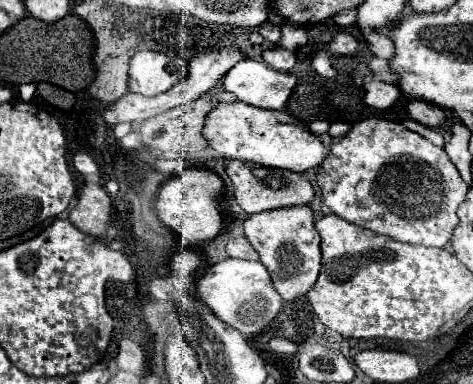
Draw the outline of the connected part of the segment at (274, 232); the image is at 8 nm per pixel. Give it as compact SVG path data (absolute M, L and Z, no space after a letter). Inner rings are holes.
M311 206L275 208L269 212L251 214L243 222L243 230L253 248L259 252L259 260L269 270L275 290L283 296L285 302L301 298L313 288L321 268L321 242L315 232Z

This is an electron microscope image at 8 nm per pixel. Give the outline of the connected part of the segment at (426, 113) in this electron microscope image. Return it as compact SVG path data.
M407 100L405 110L413 120L417 120L425 126L439 128L445 124L445 112L441 108L437 108L435 104L429 104L425 100Z

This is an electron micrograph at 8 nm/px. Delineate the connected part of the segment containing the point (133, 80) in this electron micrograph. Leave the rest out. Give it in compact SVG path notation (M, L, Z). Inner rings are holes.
M143 50L131 58L129 90L143 96L157 96L185 80L187 74L189 64L181 56Z

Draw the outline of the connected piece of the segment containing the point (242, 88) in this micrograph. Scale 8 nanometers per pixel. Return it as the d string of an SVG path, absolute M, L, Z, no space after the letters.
M243 60L225 74L221 84L241 102L259 108L283 110L295 86L295 76L289 72L271 70L263 62Z

